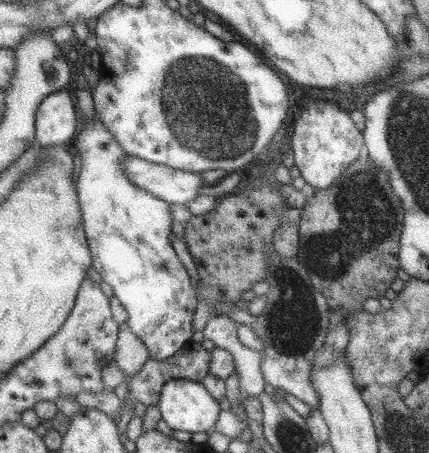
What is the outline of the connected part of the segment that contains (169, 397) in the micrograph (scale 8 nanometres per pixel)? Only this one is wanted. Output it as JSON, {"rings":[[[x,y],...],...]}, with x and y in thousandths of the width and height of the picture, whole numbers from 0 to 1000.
{"rings":[[[389,839],[375,854],[368,905],[389,943],[408,951],[494,951],[513,909],[506,887],[464,843]]]}

